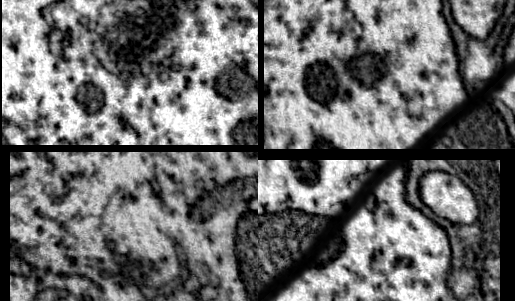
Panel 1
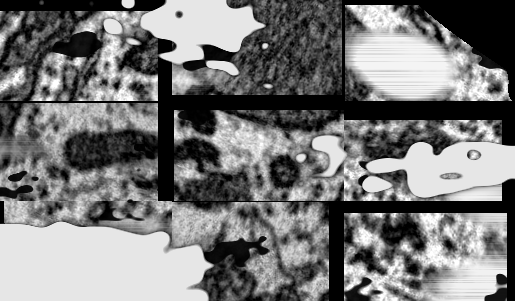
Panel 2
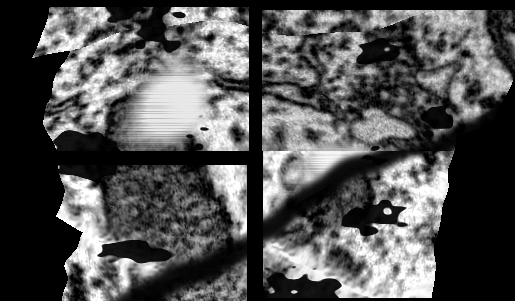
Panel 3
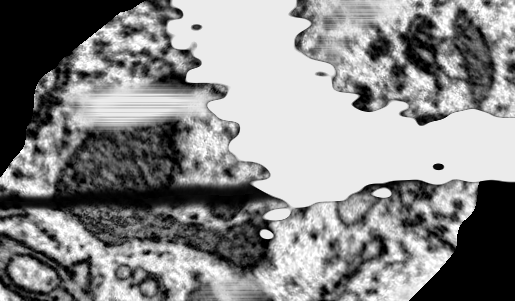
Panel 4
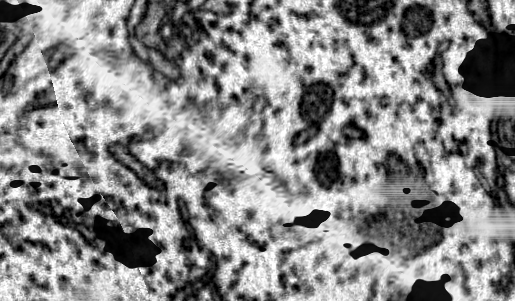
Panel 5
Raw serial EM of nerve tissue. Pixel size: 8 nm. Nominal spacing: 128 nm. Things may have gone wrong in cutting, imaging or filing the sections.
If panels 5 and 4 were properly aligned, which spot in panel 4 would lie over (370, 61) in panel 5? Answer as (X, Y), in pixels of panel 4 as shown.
(204, 255)

